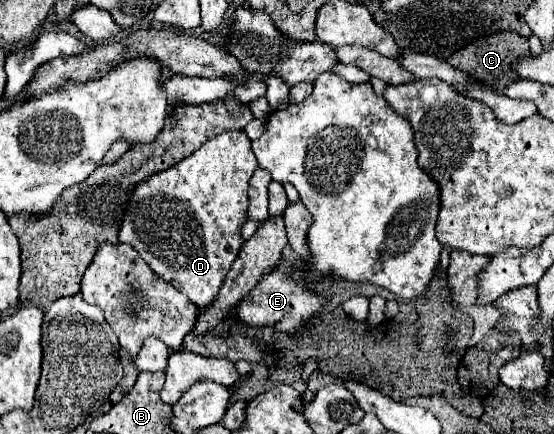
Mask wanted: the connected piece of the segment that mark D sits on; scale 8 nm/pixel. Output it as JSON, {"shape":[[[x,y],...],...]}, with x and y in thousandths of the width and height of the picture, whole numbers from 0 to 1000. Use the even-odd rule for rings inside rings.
{"shape":[[[417,300],[384,313],[323,378],[255,415],[240,433],[222,516],[215,525],[215,558],[236,562],[287,641],[312,654],[359,710],[374,710],[388,691],[406,631],[435,576],[435,521],[446,512],[449,475],[446,438],[460,392],[464,369],[453,346],[453,323],[442,313],[442,304]]]}

